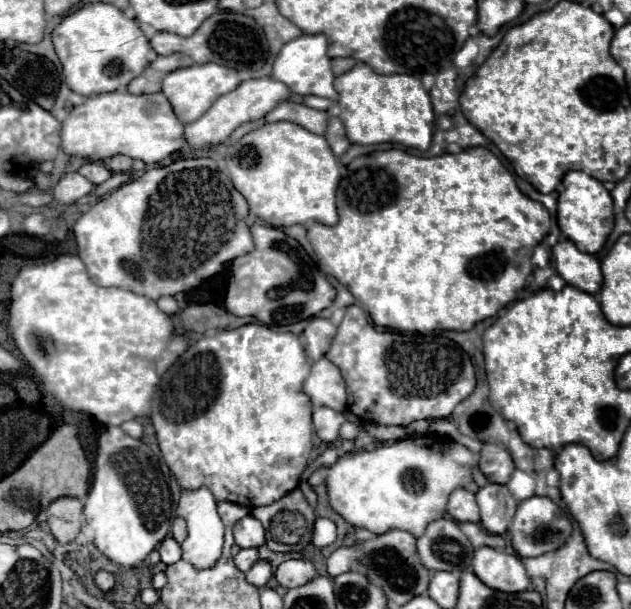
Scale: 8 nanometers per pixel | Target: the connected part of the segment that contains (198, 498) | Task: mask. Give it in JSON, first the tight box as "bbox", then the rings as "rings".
{"bbox":[175,486,223,568],"rings":[[[205,486],[195,492],[183,490],[175,512],[177,512],[177,516],[183,516],[187,520],[187,530],[189,530],[187,540],[181,544],[183,560],[191,562],[197,568],[211,568],[219,560],[221,548],[223,548],[223,522],[217,514],[217,502],[215,502],[213,494]]]}

